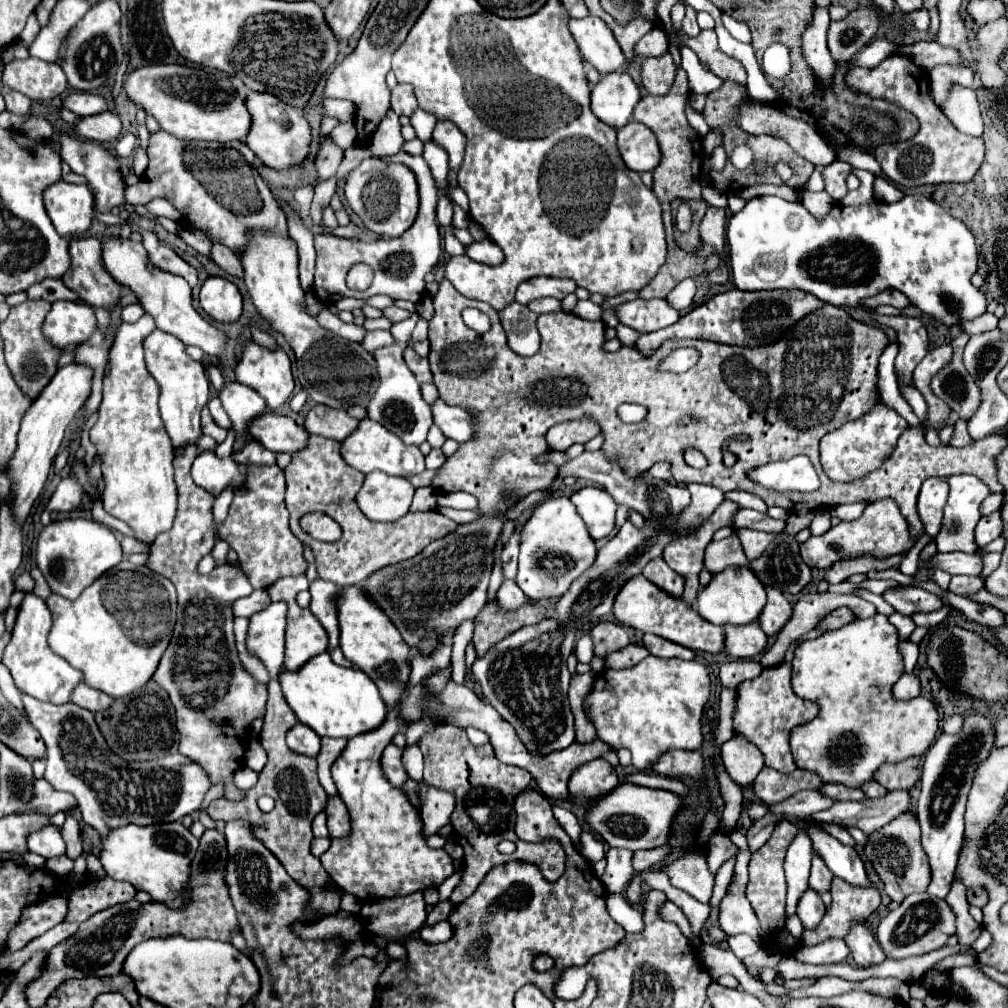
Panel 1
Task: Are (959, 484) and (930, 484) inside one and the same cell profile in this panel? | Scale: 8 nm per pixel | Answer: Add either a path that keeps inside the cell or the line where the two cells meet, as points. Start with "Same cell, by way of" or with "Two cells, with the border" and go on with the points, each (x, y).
Two cells, with the border (934, 540), (940, 530), (943, 510), (949, 497), (950, 486), (947, 478)

